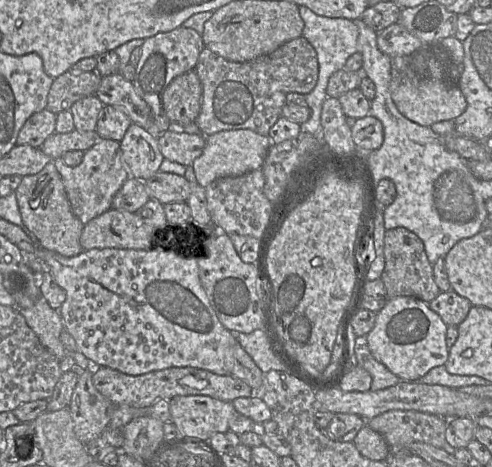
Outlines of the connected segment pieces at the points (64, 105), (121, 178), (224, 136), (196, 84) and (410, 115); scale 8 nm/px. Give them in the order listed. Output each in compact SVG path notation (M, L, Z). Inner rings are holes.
M68 71L53 80L47 97L49 111L58 114L66 111L78 100L95 95L101 76L96 71Z
M98 139L85 151L83 160L77 166L70 167L61 158L53 159L53 162L61 176L72 211L84 225L111 209L114 195L131 177L122 161L120 142L111 139Z
M249 129L220 131L206 137L202 154L192 164L198 185L208 186L224 177L237 177L260 169L271 146L269 136Z
M190 70L171 81L162 95L162 107L175 126L194 122L200 113L202 85L196 71Z
M393 57L390 93L397 109L409 120L431 127L434 123L454 120L466 111L467 101L457 84L422 78L409 66L409 57Z

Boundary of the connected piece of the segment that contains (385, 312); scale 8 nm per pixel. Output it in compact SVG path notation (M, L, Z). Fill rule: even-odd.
M407 296L388 298L386 305L377 313L373 329L367 335L369 349L374 358L384 364L401 381L418 382L430 369L445 365L449 357L446 344L448 326L424 301Z

